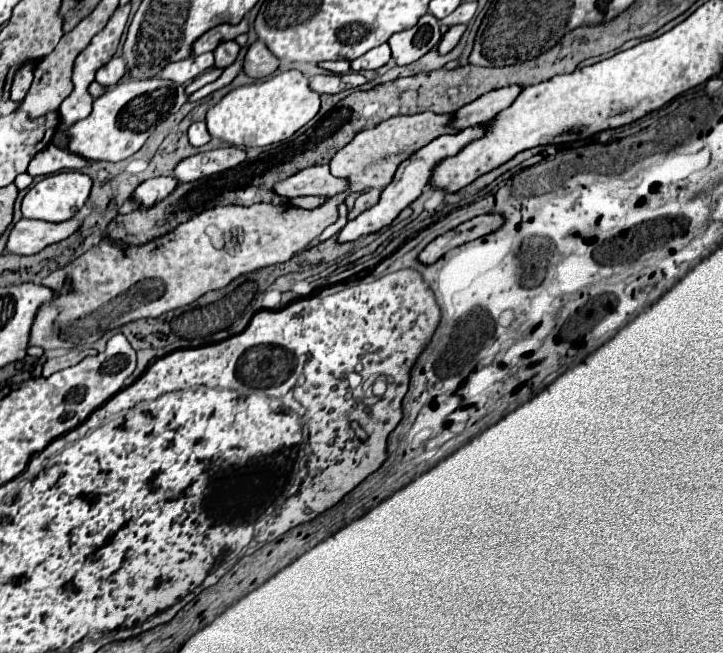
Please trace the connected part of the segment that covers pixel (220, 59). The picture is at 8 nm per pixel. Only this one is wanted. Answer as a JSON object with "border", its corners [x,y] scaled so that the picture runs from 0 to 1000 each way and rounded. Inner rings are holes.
{"border":[[[324,61],[304,64],[304,67],[302,67],[302,74],[296,77],[296,86],[299,86],[299,101],[304,101],[304,104],[318,101],[318,98],[326,92],[329,77],[332,77],[332,70],[329,70],[329,64],[324,64]]]}

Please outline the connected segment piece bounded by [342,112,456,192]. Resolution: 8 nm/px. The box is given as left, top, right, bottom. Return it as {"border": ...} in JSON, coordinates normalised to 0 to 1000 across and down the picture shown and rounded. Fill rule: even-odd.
{"border":[[[584,172],[573,178],[545,178],[517,199],[503,199],[492,205],[492,211],[476,224],[473,230],[498,230],[501,236],[490,236],[484,242],[484,294],[487,291],[509,291],[520,285],[523,291],[534,288],[550,257],[550,248],[556,248],[562,239],[567,239],[573,230],[589,224],[589,217],[598,217],[600,211],[631,202],[620,196],[625,175],[600,175],[600,172]],[[509,230],[517,230],[517,239],[509,239]]]}

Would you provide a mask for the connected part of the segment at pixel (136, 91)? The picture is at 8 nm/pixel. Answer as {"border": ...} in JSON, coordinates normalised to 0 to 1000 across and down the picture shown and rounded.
{"border":[[[196,119],[166,129],[144,141],[138,150],[133,150],[127,175],[113,187],[105,187],[94,199],[97,205],[94,230],[122,245],[149,245],[149,248],[172,245],[185,233],[191,233],[196,221],[205,214],[205,208],[213,202],[213,196],[235,175],[246,172],[257,153],[260,147],[254,141],[254,132],[227,119]]]}

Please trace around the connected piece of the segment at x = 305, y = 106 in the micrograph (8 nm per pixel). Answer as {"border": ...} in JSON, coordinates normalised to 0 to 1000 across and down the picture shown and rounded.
{"border":[[[396,107],[390,113],[373,116],[362,126],[332,132],[313,144],[299,162],[285,172],[285,187],[268,187],[260,196],[260,211],[266,224],[282,224],[290,208],[299,208],[329,227],[371,224],[401,211],[412,196],[432,184],[440,168],[443,144],[429,135],[426,119],[412,107]]]}

